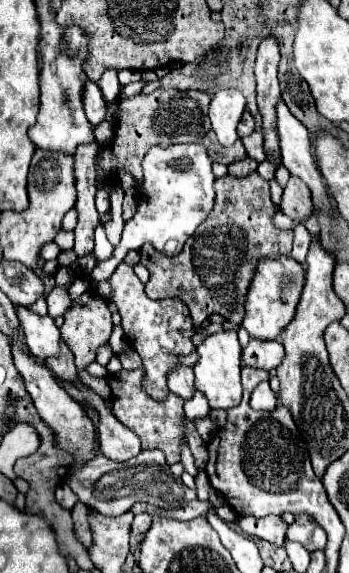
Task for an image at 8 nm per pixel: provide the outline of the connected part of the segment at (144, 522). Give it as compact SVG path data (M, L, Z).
M148 513L136 515L132 521L132 533L146 533L150 529L150 523L152 523L152 517Z

